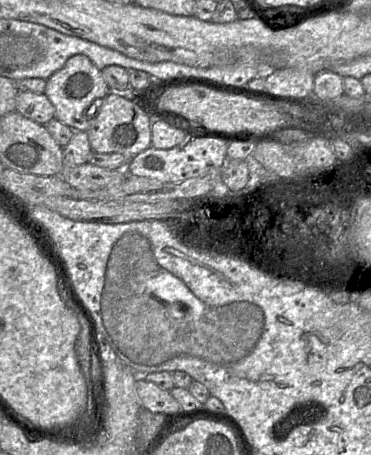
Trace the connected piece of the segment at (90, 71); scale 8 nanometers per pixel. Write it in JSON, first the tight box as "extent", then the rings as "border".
{"extent":[44,55,109,131],"border":[[[85,55],[71,56],[64,66],[46,80],[44,94],[55,108],[55,118],[73,131],[87,131],[91,125],[90,106],[97,104],[109,93],[101,70]]]}

